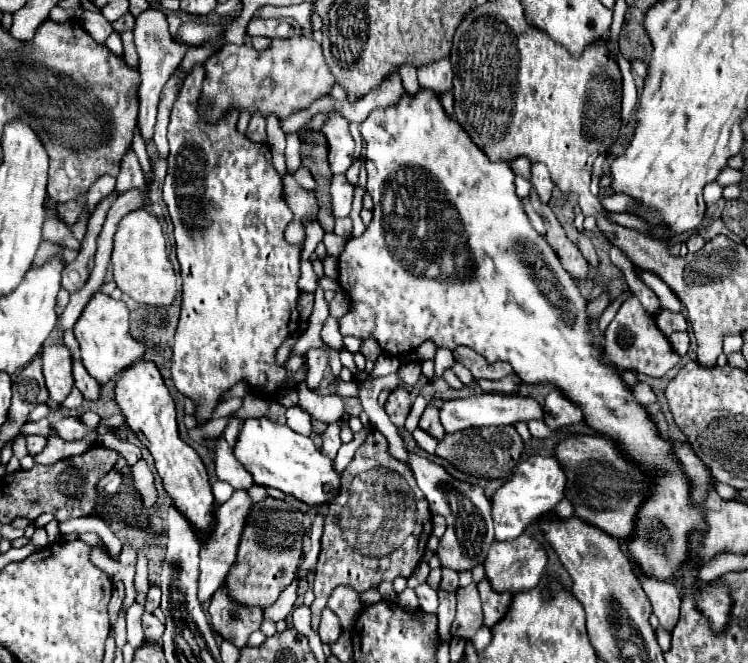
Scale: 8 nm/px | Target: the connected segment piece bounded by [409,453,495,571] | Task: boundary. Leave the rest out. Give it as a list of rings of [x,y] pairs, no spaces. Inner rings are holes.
[[[409,455],[411,469],[419,489],[423,491],[431,513],[441,515],[447,521],[447,531],[439,541],[437,557],[441,567],[449,567],[453,571],[469,571],[485,561],[487,549],[493,543],[493,519],[491,519],[491,501],[485,497],[479,485],[469,485],[453,479],[441,465],[429,461],[427,457]]]

